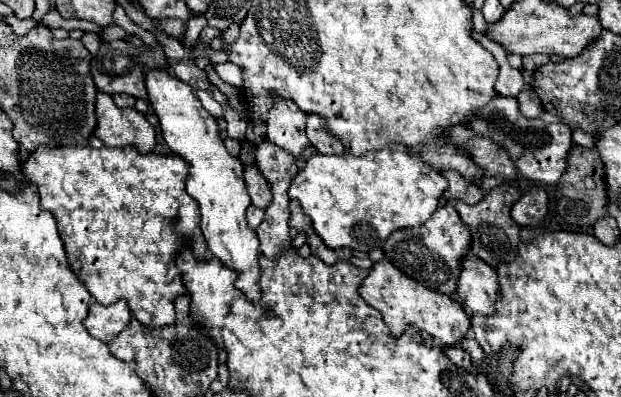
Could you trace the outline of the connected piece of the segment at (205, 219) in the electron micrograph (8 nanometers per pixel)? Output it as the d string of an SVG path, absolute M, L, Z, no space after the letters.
M148 70L146 88L150 106L154 108L162 138L168 148L184 158L190 166L186 192L198 202L200 206L200 230L208 244L208 250L214 258L218 258L224 266L238 272L236 290L240 290L250 302L260 300L260 240L256 230L252 230L246 222L246 208L250 206L250 196L246 192L246 184L242 178L244 166L238 158L230 156L218 136L218 122L210 116L200 100L194 96L194 90L184 84L182 80L170 76L164 70Z

